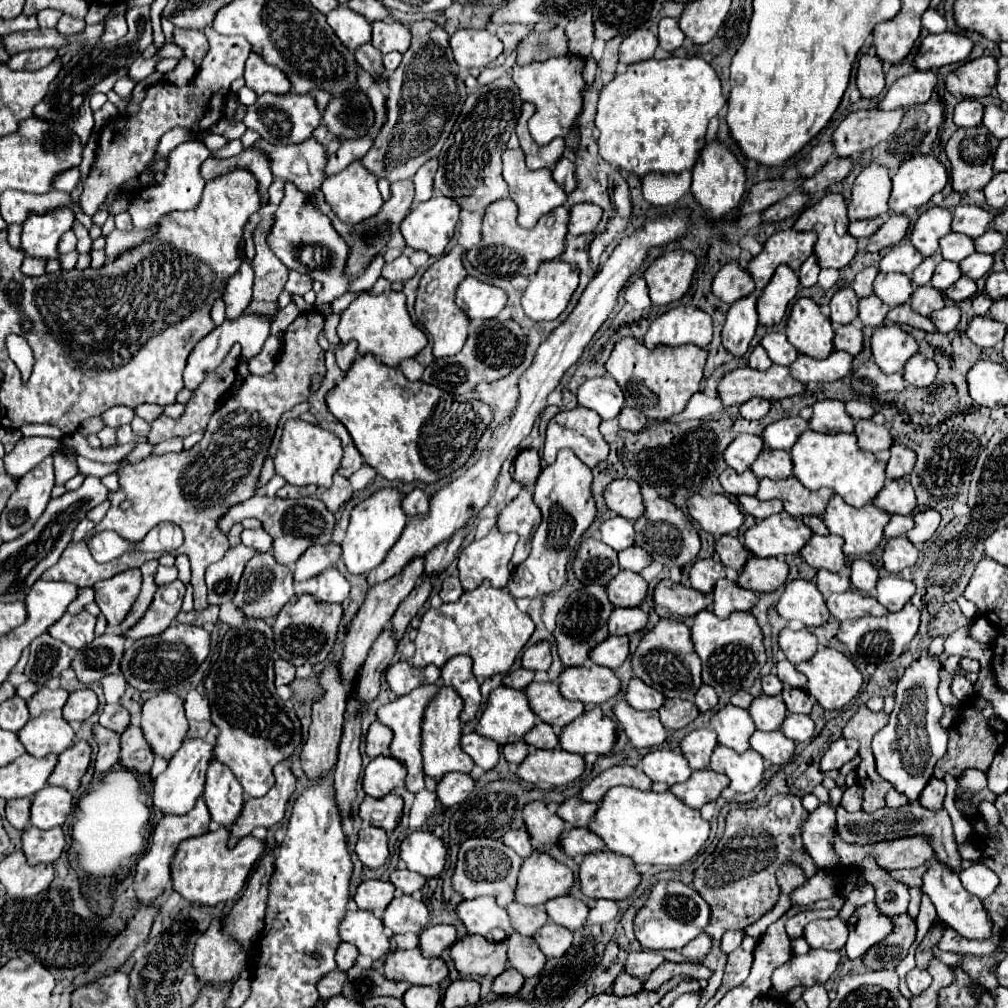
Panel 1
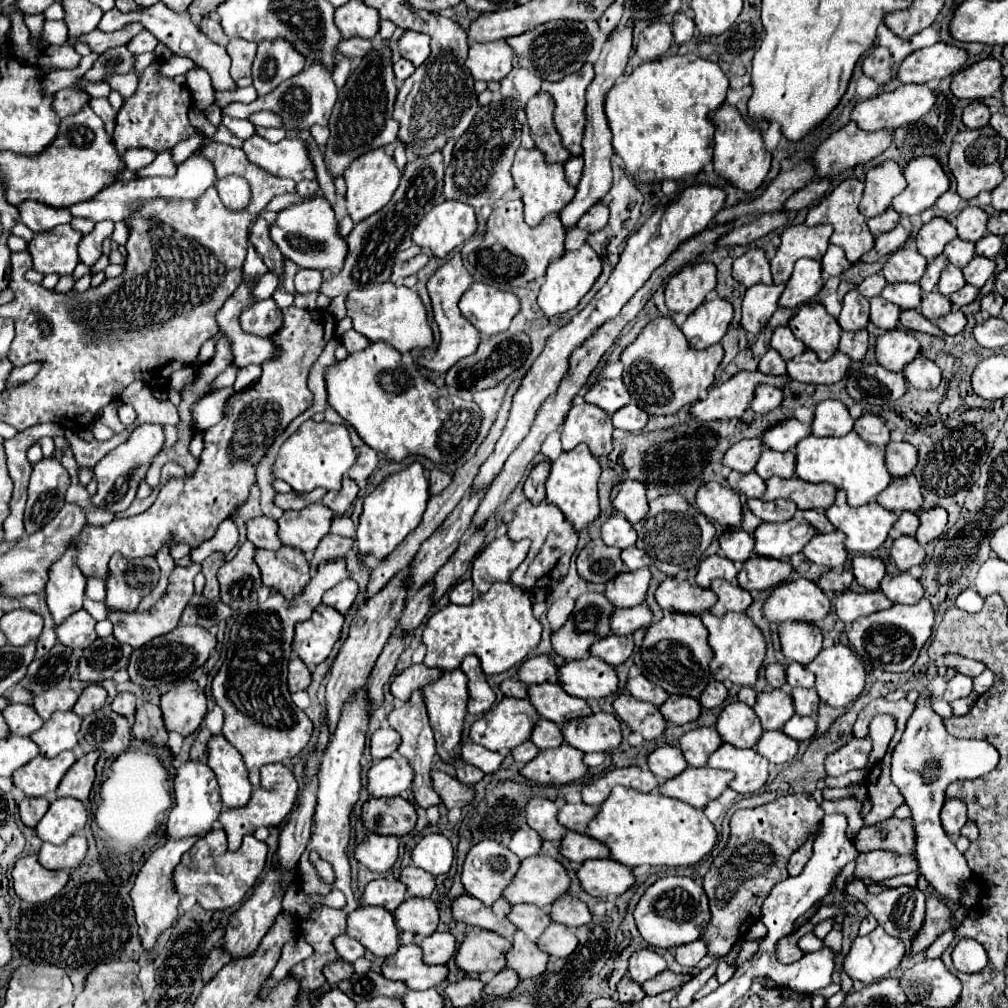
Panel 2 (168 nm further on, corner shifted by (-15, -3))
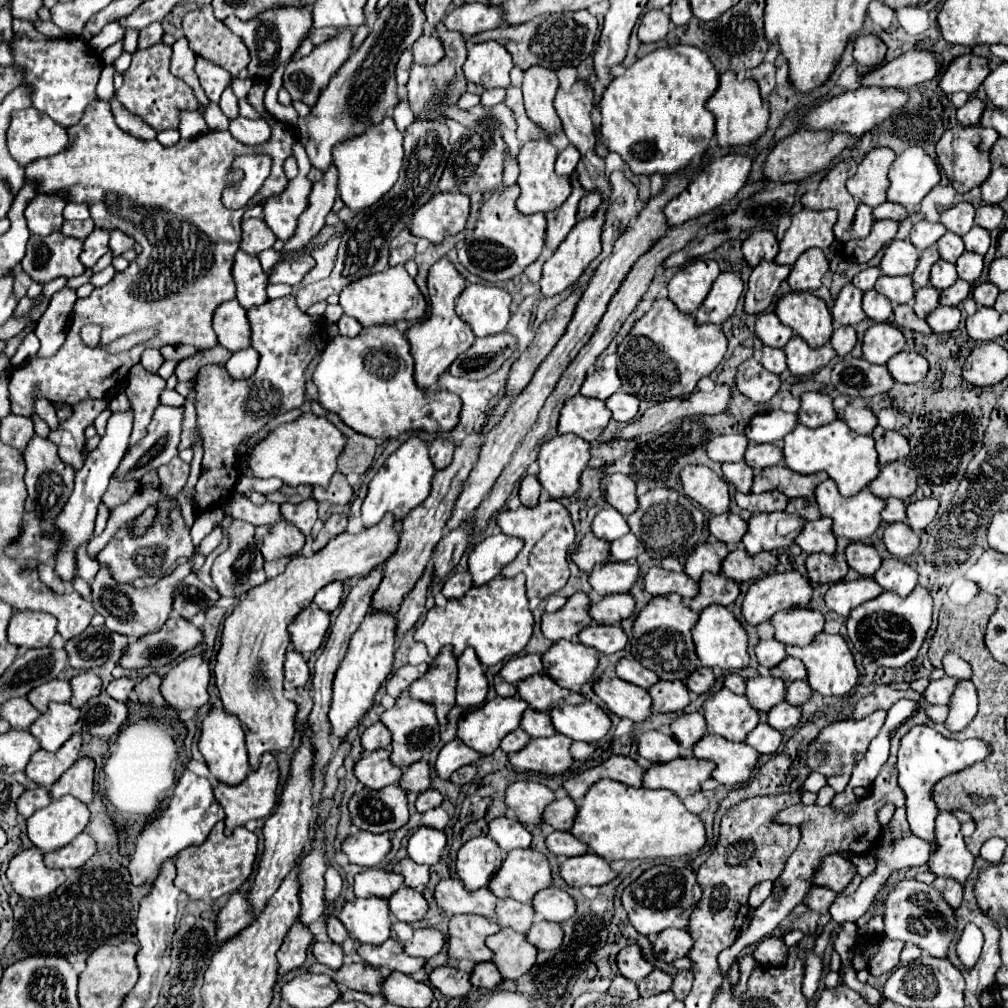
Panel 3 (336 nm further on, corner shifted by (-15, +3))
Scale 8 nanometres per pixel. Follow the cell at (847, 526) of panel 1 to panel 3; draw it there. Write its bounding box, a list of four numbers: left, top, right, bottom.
[816,478,886,542]

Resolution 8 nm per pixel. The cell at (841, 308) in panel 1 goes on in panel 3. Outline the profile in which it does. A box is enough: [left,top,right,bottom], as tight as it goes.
[832,284,866,326]

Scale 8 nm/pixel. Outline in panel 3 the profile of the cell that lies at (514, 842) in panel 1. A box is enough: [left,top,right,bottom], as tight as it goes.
[488,816,532,852]

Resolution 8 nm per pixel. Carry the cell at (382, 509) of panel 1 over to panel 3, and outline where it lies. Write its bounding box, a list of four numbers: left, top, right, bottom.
[362,438,434,528]

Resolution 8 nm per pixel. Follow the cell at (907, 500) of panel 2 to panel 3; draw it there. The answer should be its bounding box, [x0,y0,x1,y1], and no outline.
[868,462,916,500]

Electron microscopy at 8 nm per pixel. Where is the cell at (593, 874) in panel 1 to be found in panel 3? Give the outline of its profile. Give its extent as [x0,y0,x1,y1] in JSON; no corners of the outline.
[560,854,618,888]

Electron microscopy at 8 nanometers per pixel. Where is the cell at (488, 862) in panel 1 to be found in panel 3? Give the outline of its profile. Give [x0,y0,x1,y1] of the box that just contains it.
[456,836,506,892]

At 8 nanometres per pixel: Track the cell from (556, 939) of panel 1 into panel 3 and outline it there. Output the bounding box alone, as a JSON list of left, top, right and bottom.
[526,920,564,950]

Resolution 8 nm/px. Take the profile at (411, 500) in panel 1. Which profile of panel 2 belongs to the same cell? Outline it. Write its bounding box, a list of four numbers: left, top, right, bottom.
[430,470,450,494]

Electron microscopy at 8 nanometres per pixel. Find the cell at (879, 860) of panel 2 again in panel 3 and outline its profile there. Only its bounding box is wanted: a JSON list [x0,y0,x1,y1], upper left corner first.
[814,854,856,892]

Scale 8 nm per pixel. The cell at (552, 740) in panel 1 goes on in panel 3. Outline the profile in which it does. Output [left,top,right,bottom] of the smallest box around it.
[520,708,556,738]

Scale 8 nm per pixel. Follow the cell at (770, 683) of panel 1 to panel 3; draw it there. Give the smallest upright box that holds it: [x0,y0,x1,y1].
[756,640,788,670]

